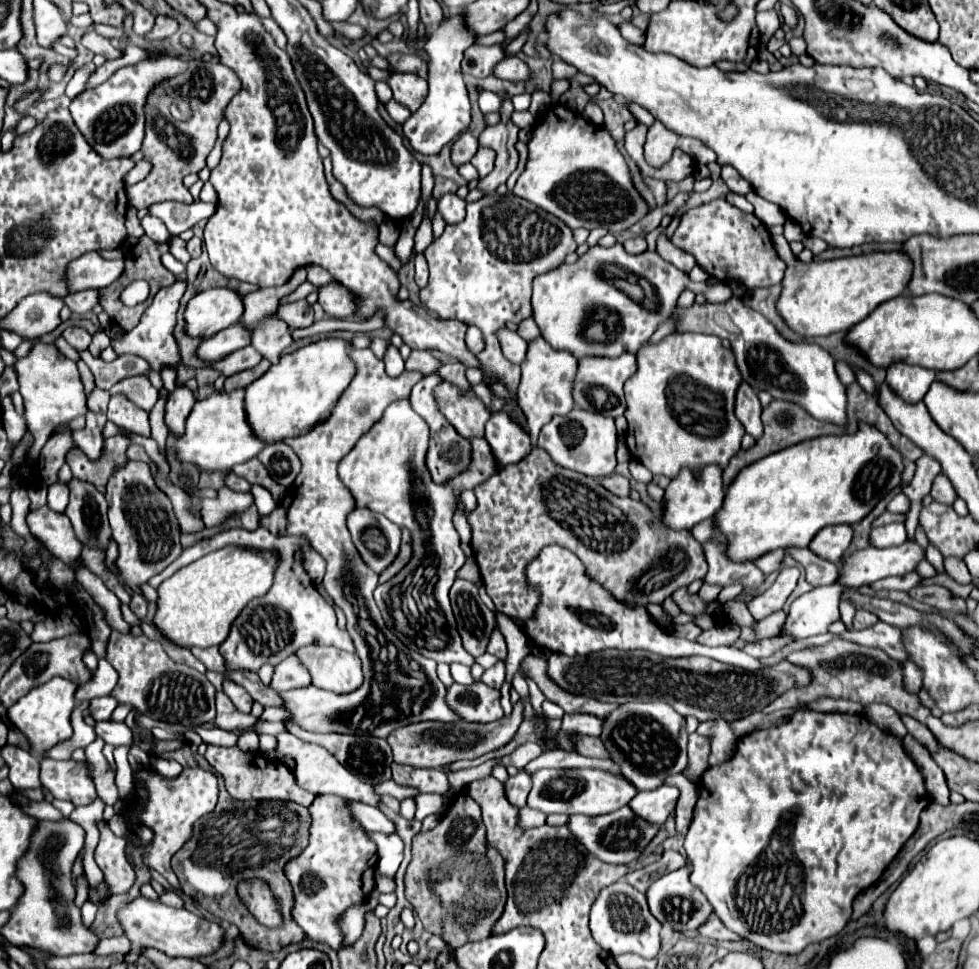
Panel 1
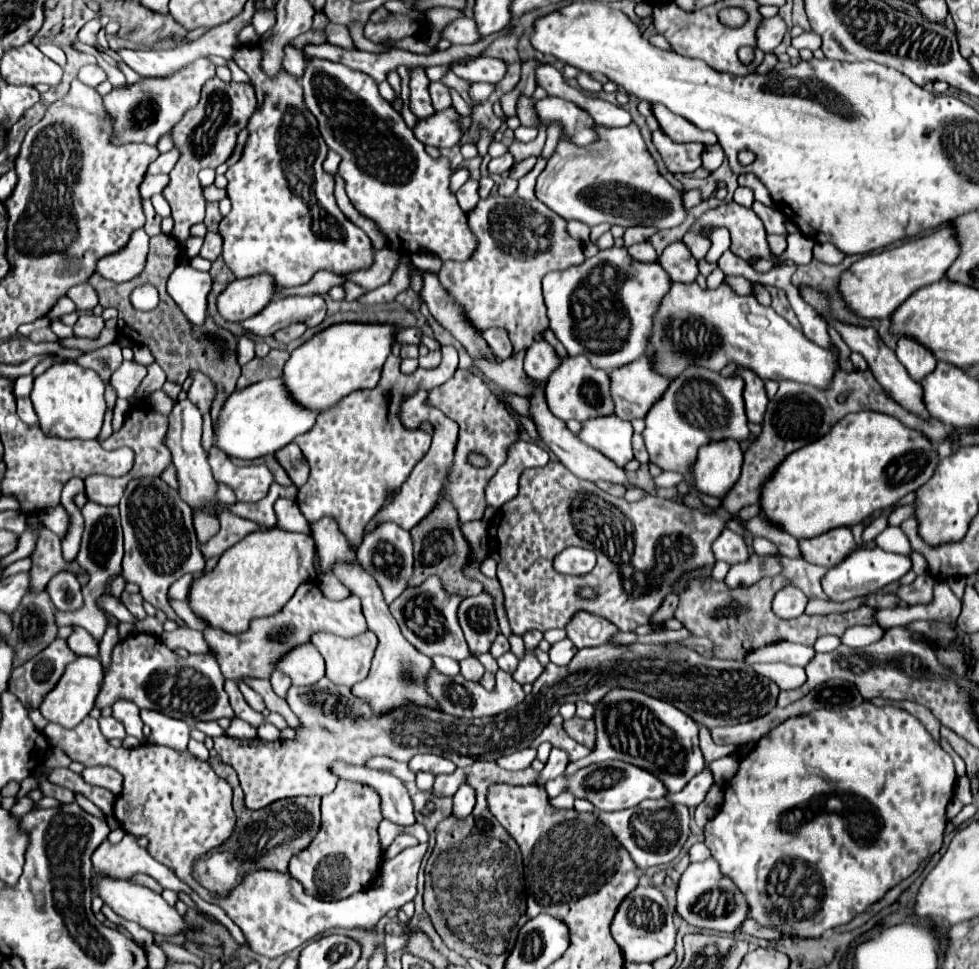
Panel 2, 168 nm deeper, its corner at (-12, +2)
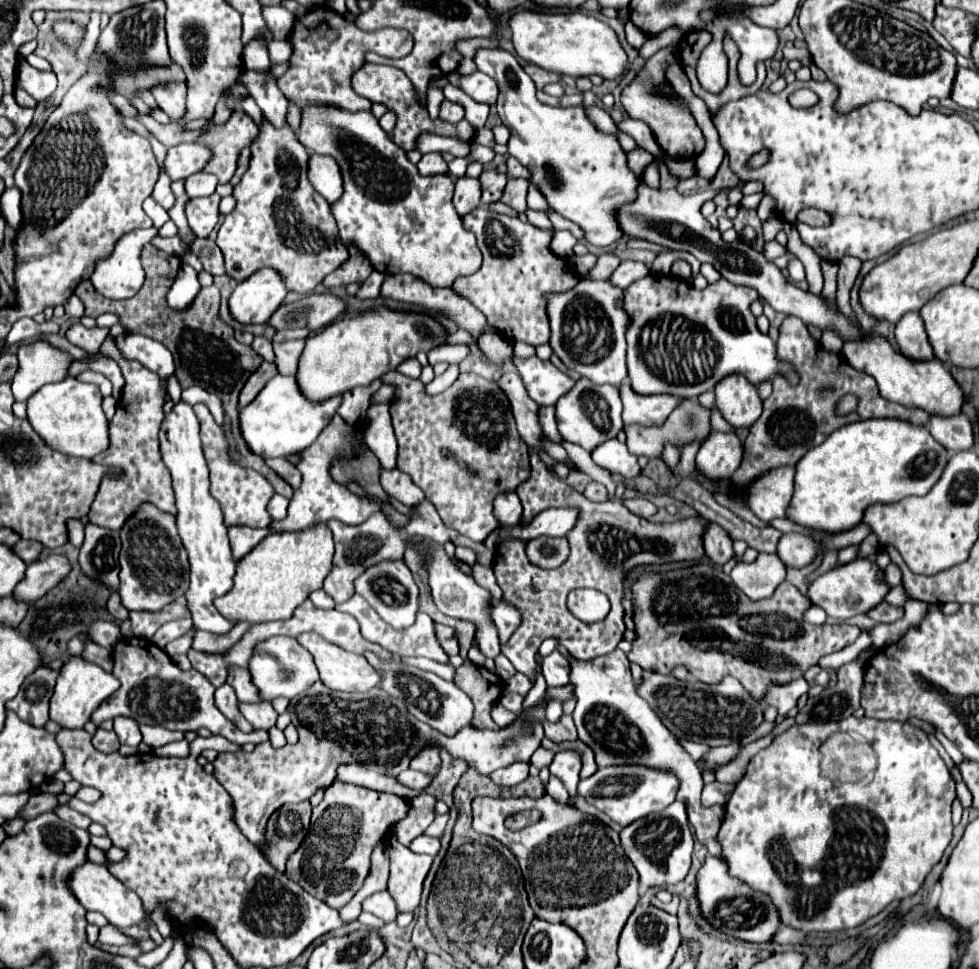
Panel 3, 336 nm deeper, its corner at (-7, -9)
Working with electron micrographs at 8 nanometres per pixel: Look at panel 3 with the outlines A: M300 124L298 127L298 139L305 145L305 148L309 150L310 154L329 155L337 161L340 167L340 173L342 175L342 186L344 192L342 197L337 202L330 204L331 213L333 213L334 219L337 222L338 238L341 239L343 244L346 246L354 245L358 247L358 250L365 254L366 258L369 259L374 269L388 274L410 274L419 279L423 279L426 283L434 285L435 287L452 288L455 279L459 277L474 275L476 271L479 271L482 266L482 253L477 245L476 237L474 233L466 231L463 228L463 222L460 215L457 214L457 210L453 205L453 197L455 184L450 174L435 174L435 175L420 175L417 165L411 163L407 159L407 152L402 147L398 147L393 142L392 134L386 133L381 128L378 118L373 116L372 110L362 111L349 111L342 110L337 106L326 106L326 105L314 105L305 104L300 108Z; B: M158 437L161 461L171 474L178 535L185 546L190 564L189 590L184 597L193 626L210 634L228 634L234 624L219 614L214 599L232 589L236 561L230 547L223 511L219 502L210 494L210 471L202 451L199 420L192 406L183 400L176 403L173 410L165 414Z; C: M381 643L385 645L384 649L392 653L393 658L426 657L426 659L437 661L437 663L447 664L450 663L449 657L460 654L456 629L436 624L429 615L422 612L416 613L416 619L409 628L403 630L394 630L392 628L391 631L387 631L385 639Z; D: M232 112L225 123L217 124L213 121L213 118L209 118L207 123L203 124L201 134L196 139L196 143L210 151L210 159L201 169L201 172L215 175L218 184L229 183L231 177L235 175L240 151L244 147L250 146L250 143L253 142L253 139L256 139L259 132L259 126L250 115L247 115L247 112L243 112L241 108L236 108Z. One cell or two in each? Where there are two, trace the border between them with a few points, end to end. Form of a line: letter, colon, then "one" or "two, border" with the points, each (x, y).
A: one
B: one
C: two, border (436, 624), (435, 631), (440, 646), (449, 656)
D: one

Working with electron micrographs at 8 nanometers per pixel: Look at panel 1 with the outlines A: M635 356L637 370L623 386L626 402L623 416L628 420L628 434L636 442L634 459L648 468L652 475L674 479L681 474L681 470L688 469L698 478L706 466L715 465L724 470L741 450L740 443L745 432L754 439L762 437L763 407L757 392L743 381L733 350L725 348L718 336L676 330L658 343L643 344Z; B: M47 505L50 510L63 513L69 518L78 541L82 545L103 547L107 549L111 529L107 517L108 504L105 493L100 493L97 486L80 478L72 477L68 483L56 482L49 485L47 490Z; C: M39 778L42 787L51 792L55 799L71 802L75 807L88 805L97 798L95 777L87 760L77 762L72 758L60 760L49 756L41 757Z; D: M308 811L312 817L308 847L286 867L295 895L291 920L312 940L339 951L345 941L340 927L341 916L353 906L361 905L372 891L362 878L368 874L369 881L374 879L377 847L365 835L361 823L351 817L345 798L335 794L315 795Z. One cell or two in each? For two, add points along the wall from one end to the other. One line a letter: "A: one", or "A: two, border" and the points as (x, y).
A: two, border (743, 381), (735, 393), (734, 413), (745, 431)
B: two, border (67, 483), (68, 503), (63, 513)
C: one
D: one

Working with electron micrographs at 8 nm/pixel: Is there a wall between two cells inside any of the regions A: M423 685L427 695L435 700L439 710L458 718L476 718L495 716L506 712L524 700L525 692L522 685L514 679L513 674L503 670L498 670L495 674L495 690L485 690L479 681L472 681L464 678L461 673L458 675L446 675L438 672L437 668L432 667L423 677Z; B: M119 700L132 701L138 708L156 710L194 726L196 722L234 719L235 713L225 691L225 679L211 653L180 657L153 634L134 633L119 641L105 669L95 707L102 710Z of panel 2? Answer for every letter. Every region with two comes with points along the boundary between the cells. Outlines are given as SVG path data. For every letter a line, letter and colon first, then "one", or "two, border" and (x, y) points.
A: one
B: one

